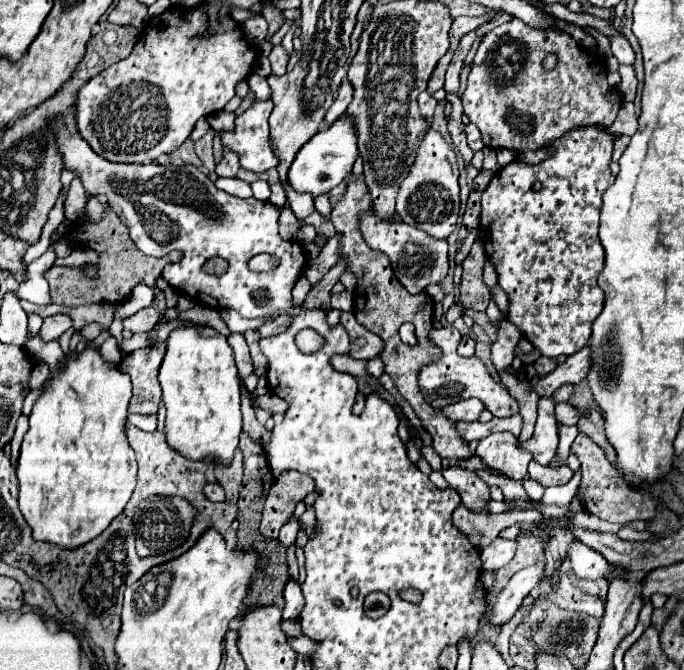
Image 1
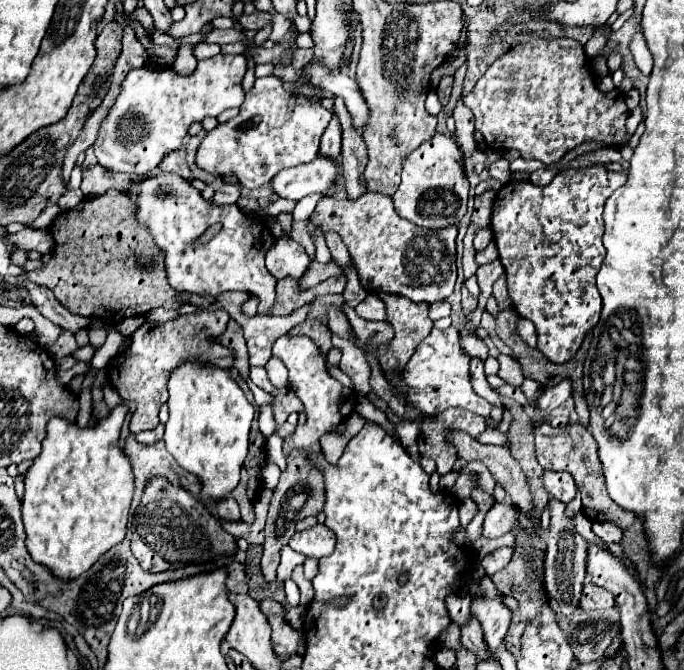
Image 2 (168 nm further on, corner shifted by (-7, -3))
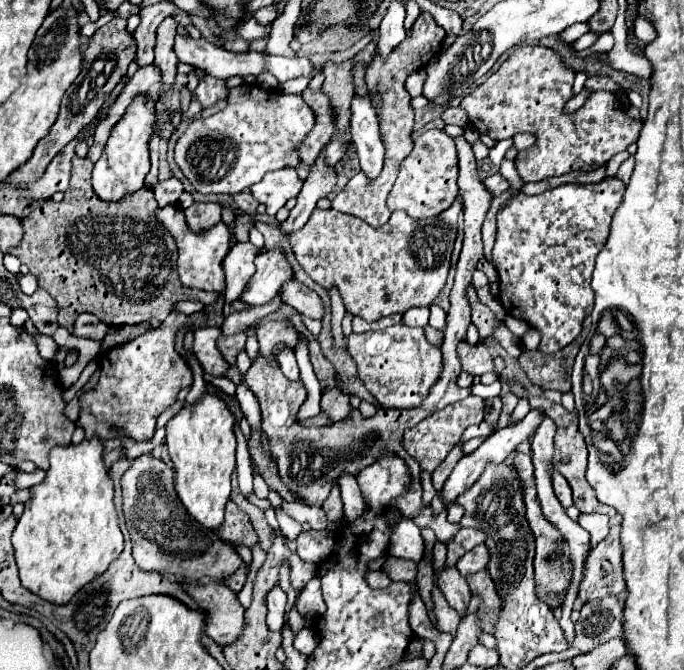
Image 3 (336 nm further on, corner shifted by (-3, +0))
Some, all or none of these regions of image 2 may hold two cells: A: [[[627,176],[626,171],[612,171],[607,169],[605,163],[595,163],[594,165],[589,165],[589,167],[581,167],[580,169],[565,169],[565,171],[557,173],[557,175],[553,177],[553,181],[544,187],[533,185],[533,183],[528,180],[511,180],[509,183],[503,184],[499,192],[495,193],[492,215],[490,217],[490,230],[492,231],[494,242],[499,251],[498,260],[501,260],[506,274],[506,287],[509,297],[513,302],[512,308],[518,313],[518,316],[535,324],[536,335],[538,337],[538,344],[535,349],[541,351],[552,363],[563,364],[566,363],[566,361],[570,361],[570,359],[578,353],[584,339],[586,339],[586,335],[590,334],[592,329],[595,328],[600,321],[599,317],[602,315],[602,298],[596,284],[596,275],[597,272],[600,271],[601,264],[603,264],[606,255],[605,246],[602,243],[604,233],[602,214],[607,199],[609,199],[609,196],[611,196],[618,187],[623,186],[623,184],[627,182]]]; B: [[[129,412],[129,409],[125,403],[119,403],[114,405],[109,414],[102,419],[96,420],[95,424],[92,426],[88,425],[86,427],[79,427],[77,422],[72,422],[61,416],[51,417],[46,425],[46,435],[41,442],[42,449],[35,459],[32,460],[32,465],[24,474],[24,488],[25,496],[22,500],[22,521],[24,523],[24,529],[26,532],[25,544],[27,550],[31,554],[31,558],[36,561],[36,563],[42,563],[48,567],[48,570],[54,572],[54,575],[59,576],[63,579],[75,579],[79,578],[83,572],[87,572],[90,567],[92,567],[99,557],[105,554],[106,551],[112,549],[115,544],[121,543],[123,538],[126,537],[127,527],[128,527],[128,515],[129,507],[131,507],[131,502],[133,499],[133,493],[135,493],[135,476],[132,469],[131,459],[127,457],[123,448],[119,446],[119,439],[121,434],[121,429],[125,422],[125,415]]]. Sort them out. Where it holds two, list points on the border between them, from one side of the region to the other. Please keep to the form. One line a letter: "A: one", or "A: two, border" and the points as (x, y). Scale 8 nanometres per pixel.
A: one
B: one

